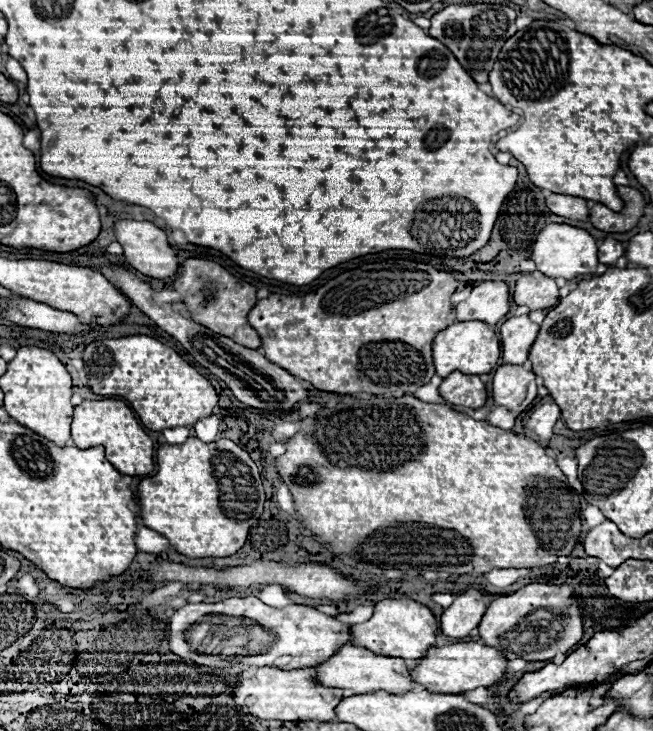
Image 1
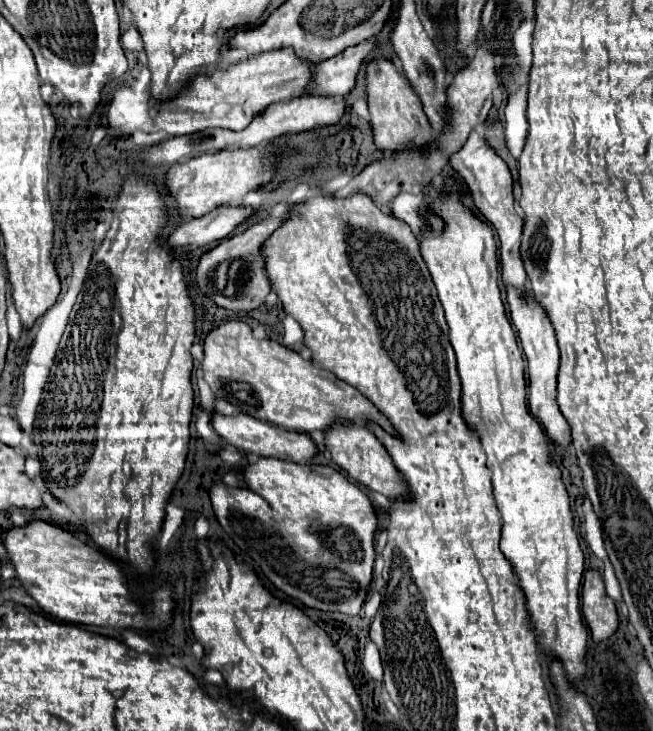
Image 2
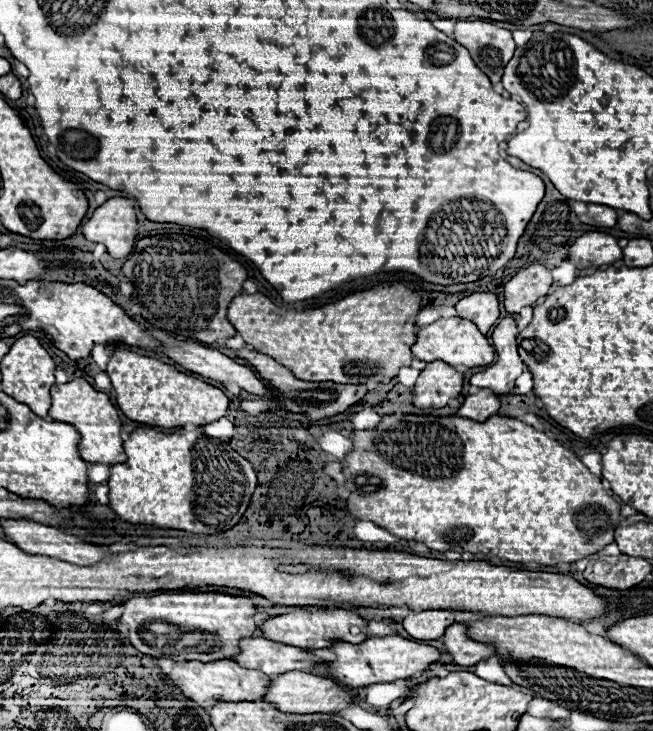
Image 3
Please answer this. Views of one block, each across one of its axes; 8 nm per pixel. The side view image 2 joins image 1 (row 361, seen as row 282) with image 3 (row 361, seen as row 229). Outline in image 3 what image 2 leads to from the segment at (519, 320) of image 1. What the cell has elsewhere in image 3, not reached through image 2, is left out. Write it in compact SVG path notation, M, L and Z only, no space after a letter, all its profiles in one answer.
M504 318L492 332L496 360L482 372L470 378L472 386L488 388L496 394L508 394L514 388L514 380L524 372L524 364L516 352L516 320Z

